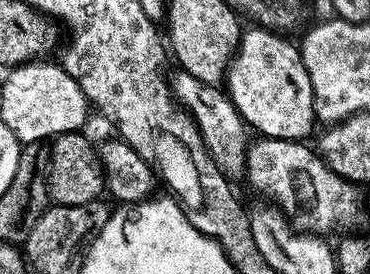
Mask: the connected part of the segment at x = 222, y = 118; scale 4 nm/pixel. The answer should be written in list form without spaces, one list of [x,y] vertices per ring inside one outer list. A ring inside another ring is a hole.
[[[181,70],[175,73],[174,84],[172,80],[172,95],[193,120],[194,127],[202,135],[202,144],[214,159],[214,164],[227,178],[241,177],[246,170],[246,121],[242,119],[242,115],[221,87],[200,82]]]

